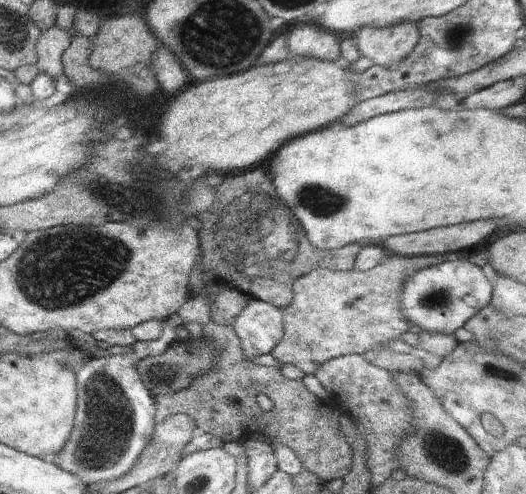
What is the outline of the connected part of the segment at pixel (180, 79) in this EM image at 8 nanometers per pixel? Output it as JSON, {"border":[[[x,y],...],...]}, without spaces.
{"border":[[[161,45],[159,49],[156,49],[152,59],[153,76],[159,81],[165,93],[175,93],[185,87],[187,73],[183,71],[184,67],[168,47]]]}

